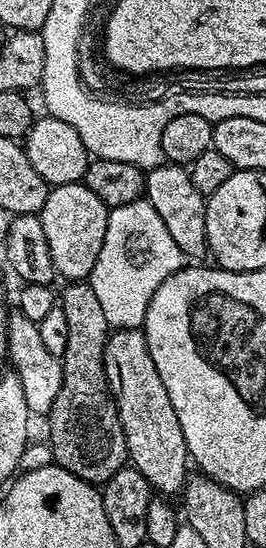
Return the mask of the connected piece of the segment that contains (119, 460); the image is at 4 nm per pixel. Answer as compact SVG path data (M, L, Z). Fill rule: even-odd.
M72 281L66 287L60 293L60 306L64 309L64 317L68 319L68 340L61 357L60 392L52 403L46 421L50 435L48 442L57 466L84 481L101 485L129 460L127 439L107 385L104 365L104 349L110 326L89 282Z

